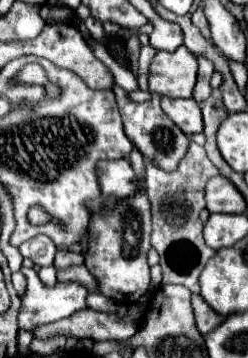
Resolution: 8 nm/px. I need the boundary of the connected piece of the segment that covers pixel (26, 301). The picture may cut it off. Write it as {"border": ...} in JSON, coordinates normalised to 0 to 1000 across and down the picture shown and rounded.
{"border":[[[93,749],[85,760],[109,777],[109,810],[85,832],[77,919],[129,930],[157,908],[246,894],[343,860],[351,810],[327,793],[230,793],[222,804],[190,804],[133,749]]]}

